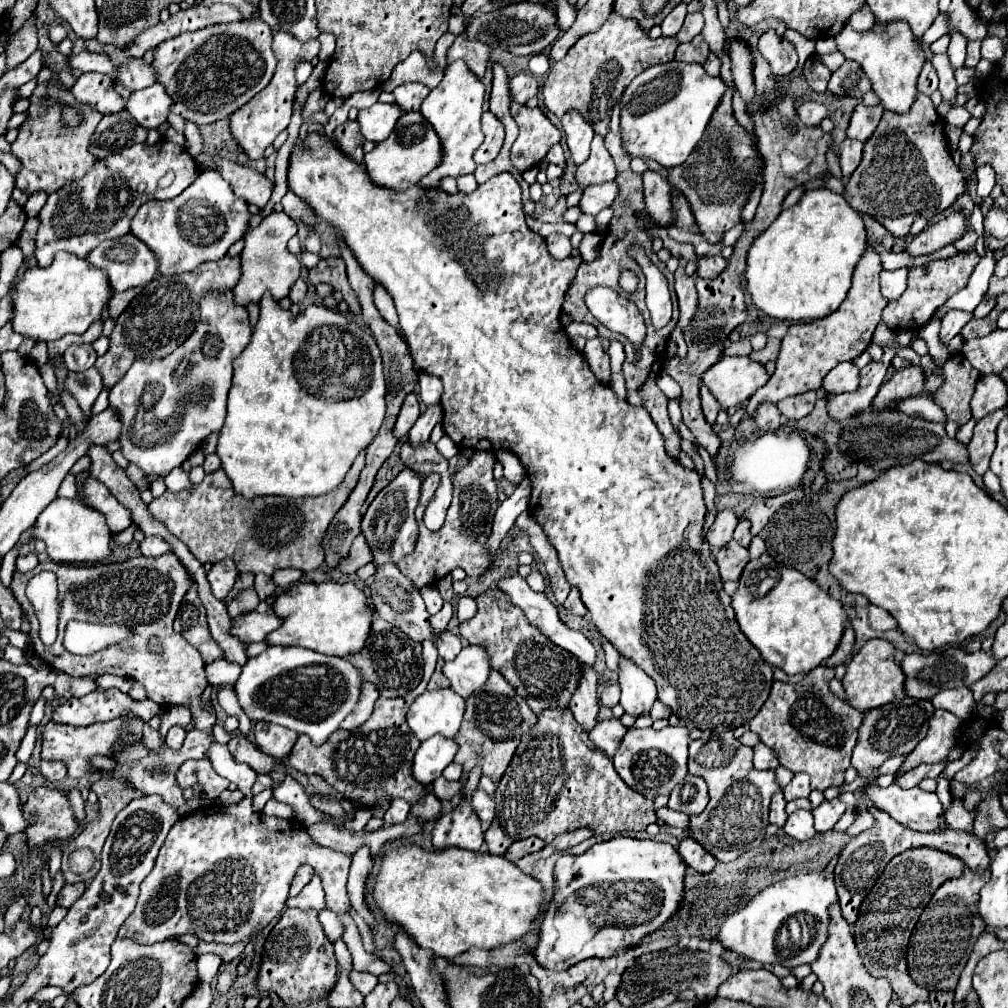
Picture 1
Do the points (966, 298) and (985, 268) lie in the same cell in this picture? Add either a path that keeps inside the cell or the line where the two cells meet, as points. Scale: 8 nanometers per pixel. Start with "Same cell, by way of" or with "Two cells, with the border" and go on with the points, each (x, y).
Same cell, by way of (975, 287)

